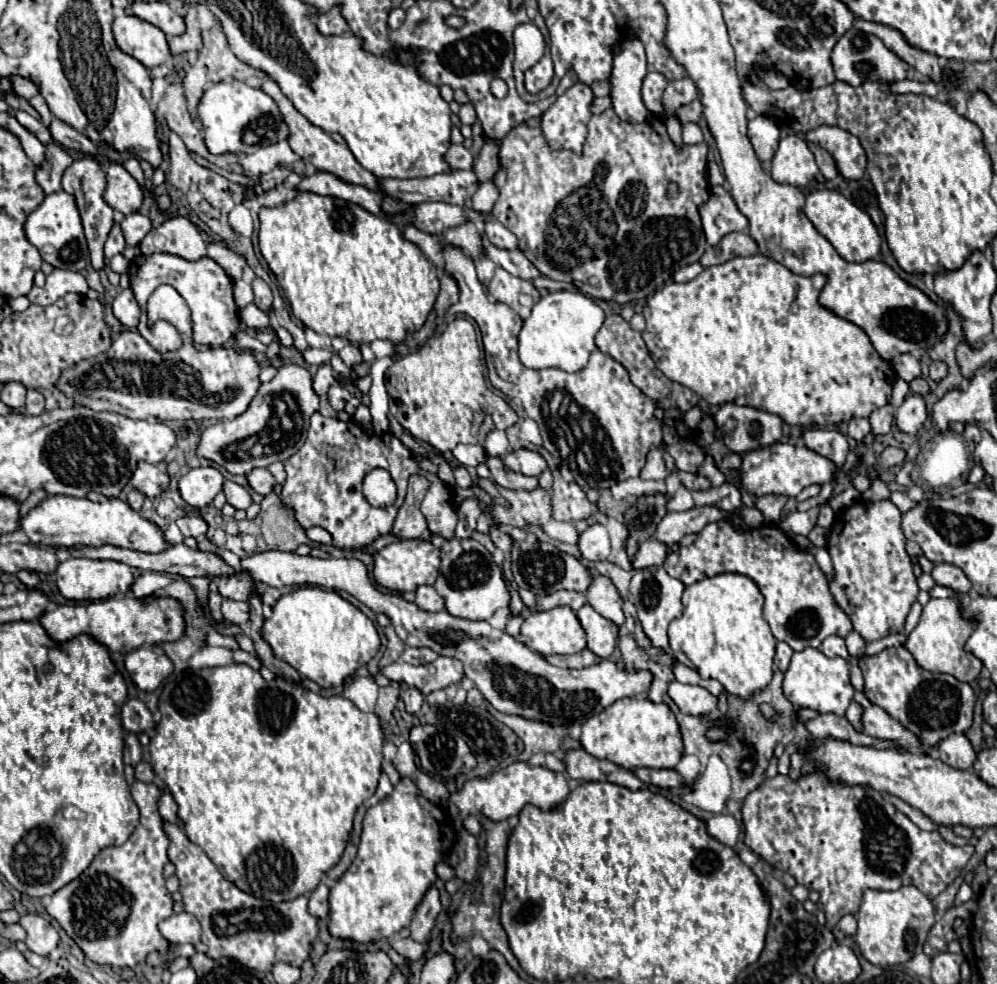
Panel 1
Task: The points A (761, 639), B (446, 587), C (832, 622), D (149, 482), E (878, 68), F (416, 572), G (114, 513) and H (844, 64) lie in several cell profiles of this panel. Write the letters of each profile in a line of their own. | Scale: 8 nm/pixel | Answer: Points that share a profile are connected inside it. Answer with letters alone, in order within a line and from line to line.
A
B
C
D
E H
F
G

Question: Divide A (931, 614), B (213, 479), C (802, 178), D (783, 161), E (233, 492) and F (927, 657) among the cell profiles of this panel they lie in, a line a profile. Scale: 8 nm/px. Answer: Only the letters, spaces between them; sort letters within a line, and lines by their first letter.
A F
B
C D
E

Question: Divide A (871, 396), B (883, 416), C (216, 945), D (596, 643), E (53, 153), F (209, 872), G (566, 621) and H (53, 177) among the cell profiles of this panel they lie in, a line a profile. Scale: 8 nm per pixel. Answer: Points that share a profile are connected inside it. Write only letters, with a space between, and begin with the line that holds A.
A
B
C F
D
E H
G

